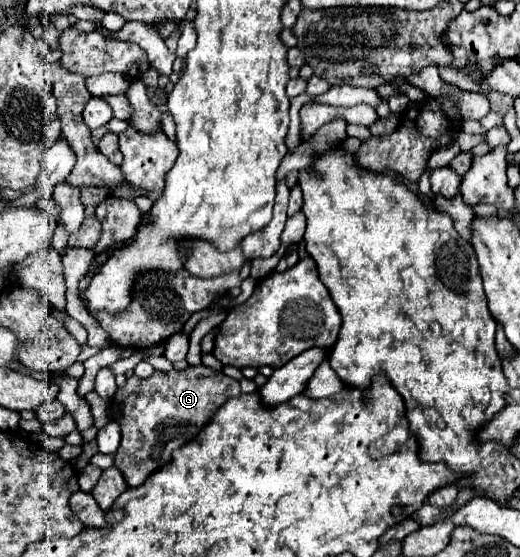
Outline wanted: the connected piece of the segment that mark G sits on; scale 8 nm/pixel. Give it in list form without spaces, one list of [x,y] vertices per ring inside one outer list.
[[[204,365],[168,373],[154,371],[148,379],[140,379],[136,375],[128,377],[124,387],[118,387],[110,403],[110,415],[122,431],[120,447],[114,453],[114,465],[122,471],[128,487],[138,487],[150,473],[164,467],[170,461],[172,449],[194,439],[200,427],[208,423],[210,415],[226,403],[226,399],[236,395],[240,395],[236,379]]]

